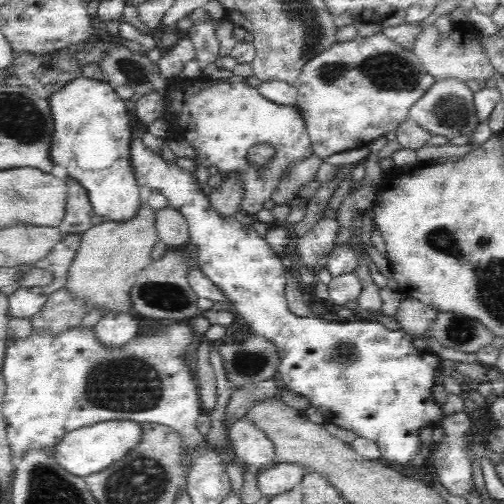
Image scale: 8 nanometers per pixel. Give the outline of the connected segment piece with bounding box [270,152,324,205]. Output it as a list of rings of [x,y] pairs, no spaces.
[[[310,152],[308,156],[304,156],[300,160],[288,162],[286,168],[282,168],[282,172],[280,172],[280,178],[271,194],[270,203],[283,205],[296,198],[302,186],[316,180],[316,172],[322,162],[324,162],[324,158],[315,152]]]

